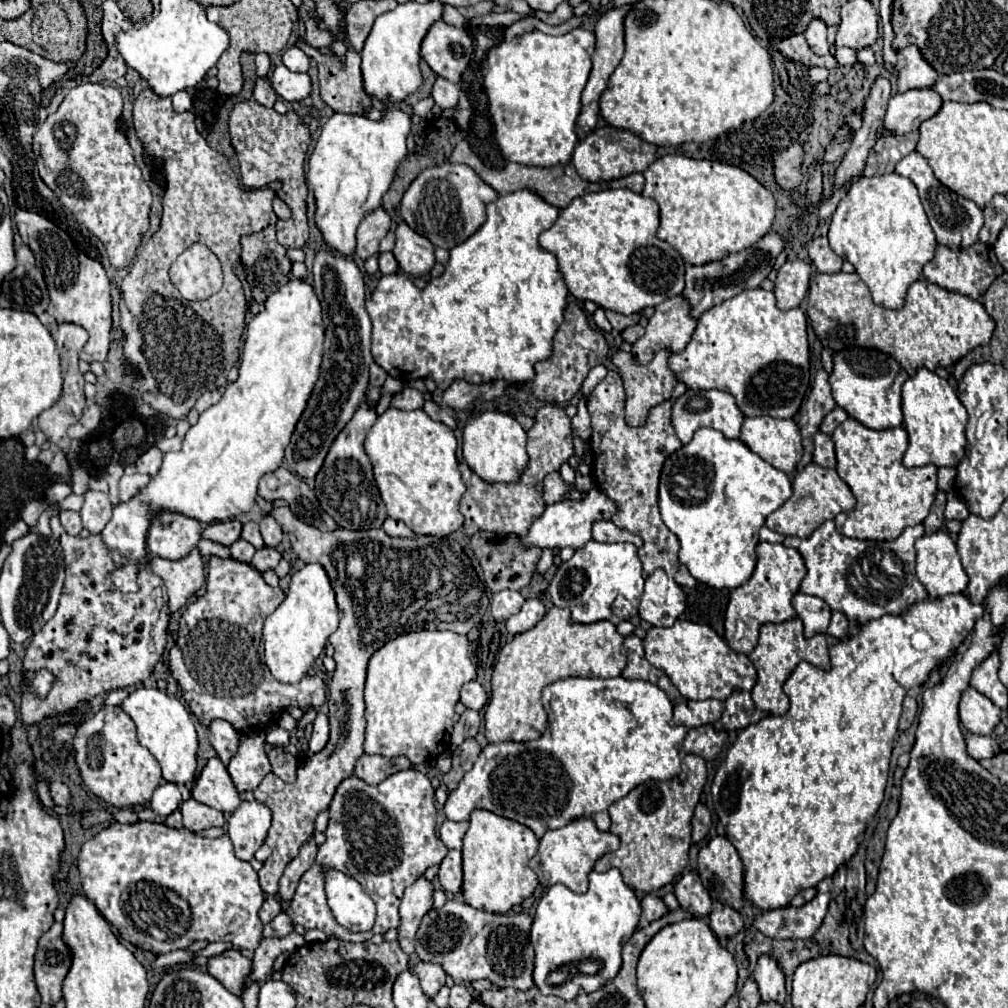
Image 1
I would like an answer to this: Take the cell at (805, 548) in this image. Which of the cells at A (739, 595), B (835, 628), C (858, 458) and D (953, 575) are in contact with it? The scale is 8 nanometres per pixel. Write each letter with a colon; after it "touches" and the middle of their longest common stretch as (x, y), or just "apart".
A: touches (802, 560)
B: touches (842, 614)
C: touches (872, 539)
D: touches (915, 567)

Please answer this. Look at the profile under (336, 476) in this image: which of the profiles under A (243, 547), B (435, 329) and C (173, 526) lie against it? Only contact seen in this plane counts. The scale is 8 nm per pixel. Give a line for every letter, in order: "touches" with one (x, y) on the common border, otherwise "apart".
A: apart
B: touches (381, 367)
C: apart

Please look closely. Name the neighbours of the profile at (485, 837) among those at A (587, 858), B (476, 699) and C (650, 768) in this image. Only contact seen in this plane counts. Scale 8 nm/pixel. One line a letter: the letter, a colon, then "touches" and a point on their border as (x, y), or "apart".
A: touches (530, 866)
B: apart
C: touches (506, 818)

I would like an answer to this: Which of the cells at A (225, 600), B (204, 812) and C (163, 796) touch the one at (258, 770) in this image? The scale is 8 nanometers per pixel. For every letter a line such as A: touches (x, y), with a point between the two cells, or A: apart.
A: touches (251, 732)
B: apart
C: apart

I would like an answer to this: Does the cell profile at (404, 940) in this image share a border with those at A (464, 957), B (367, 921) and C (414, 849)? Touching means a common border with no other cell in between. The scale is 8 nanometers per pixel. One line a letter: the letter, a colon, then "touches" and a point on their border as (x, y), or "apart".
A: touches (417, 928)
B: apart
C: touches (401, 900)

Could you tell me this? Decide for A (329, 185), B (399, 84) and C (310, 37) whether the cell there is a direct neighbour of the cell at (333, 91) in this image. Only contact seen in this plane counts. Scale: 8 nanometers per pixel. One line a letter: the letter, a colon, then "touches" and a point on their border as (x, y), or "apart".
A: touches (351, 113)
B: touches (361, 77)
C: touches (308, 44)

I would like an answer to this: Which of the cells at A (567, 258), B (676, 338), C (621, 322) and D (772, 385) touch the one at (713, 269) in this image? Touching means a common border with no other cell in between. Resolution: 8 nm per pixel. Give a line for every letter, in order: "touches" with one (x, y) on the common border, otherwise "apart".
A: touches (684, 279)
B: touches (689, 307)
C: apart
D: touches (726, 300)

